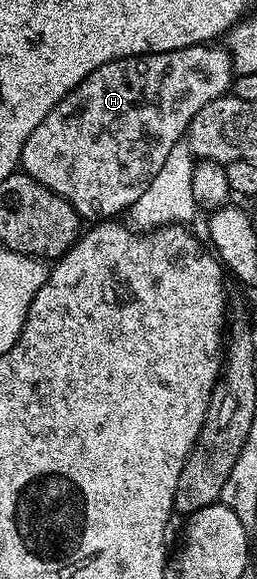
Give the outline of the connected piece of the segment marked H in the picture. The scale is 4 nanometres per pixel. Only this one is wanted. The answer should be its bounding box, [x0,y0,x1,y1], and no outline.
[22,44,232,222]

